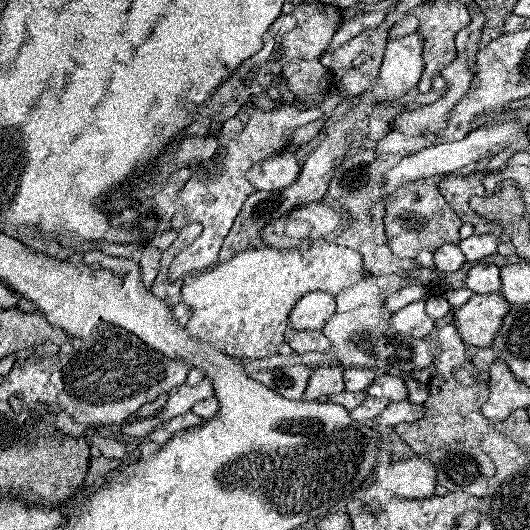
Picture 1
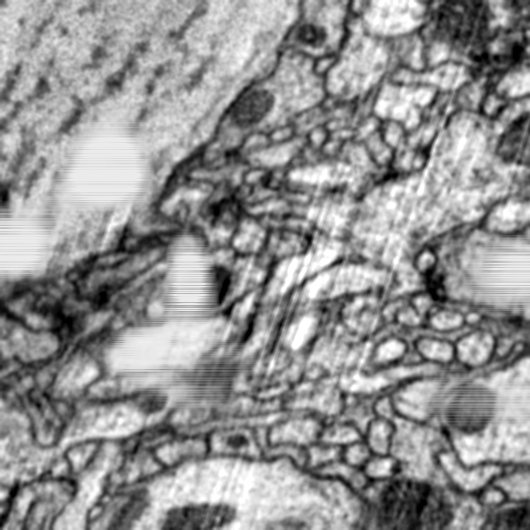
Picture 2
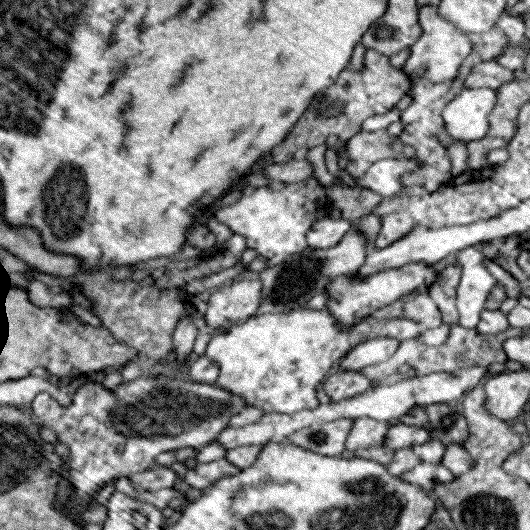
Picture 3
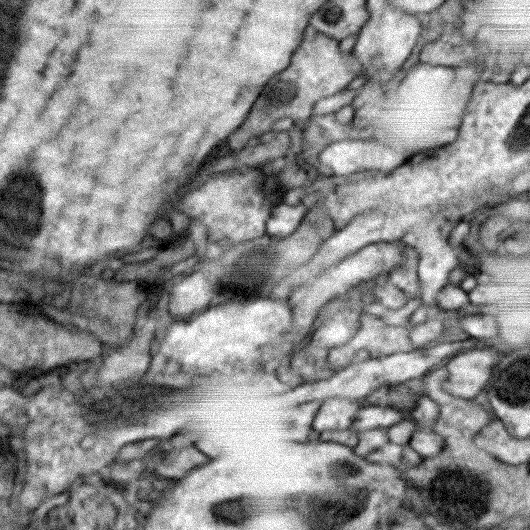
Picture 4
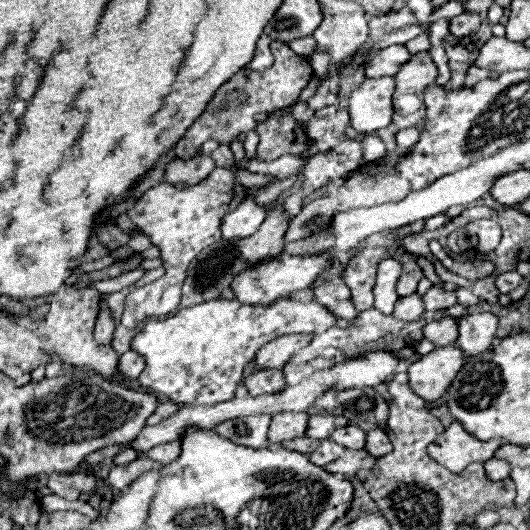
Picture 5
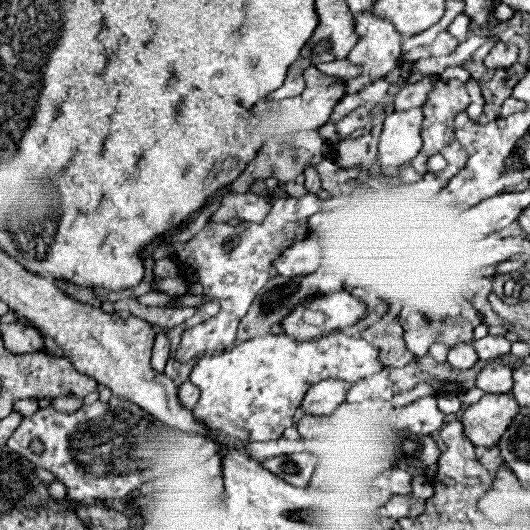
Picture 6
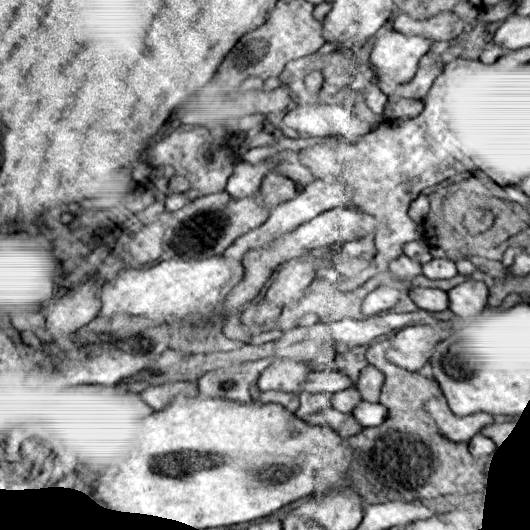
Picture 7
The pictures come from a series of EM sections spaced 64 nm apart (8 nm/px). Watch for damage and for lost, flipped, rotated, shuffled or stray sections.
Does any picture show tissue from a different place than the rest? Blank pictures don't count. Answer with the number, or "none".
none

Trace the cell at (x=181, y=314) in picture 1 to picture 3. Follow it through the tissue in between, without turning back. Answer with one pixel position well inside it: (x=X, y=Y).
(x=203, y=370)

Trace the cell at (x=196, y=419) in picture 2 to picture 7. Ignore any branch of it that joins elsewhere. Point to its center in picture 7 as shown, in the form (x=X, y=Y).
(x=169, y=357)

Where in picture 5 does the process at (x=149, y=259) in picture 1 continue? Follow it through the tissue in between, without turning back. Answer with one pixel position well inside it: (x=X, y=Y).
(x=105, y=325)

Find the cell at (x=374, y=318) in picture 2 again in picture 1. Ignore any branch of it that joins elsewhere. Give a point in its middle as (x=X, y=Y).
(x=363, y=196)

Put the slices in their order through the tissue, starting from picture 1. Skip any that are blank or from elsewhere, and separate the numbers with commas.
1, 6, 5, 3, 4, 7, 2

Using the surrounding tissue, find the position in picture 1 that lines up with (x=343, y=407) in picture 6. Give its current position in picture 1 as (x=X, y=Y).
(x=333, y=317)

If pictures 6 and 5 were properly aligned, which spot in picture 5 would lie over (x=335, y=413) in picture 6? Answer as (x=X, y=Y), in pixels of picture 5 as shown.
(x=284, y=371)

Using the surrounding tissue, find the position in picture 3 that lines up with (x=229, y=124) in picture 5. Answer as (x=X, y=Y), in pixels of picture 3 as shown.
(x=323, y=131)

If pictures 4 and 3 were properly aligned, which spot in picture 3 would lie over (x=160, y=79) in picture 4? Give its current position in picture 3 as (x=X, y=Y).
(x=208, y=89)

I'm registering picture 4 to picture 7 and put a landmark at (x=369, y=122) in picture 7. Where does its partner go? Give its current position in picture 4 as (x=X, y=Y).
(x=403, y=154)

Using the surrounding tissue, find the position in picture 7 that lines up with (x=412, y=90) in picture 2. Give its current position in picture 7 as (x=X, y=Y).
(x=409, y=38)

